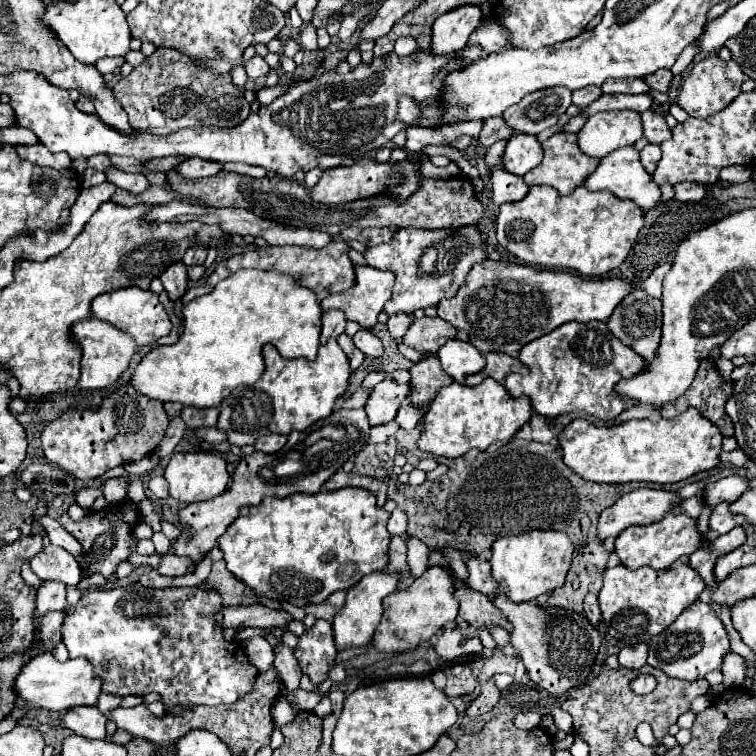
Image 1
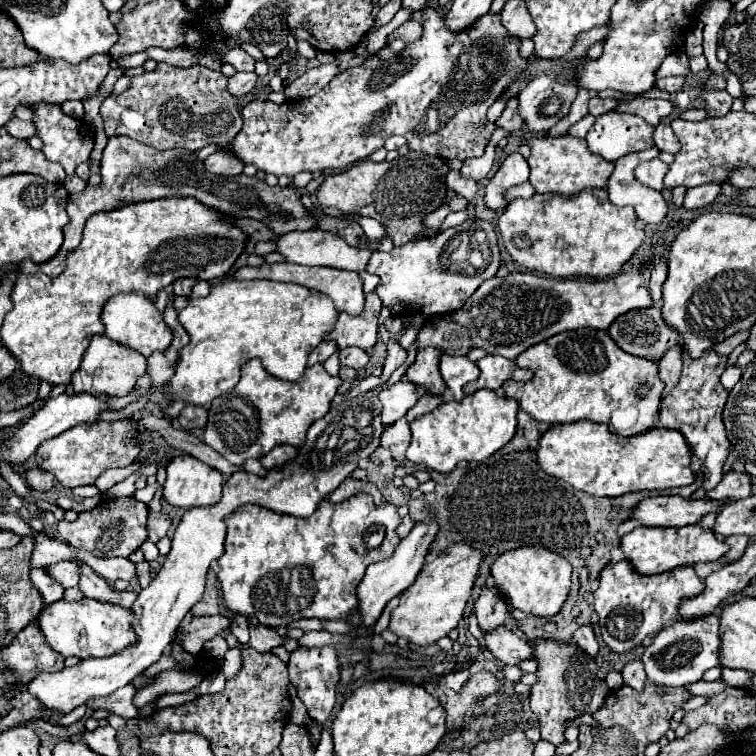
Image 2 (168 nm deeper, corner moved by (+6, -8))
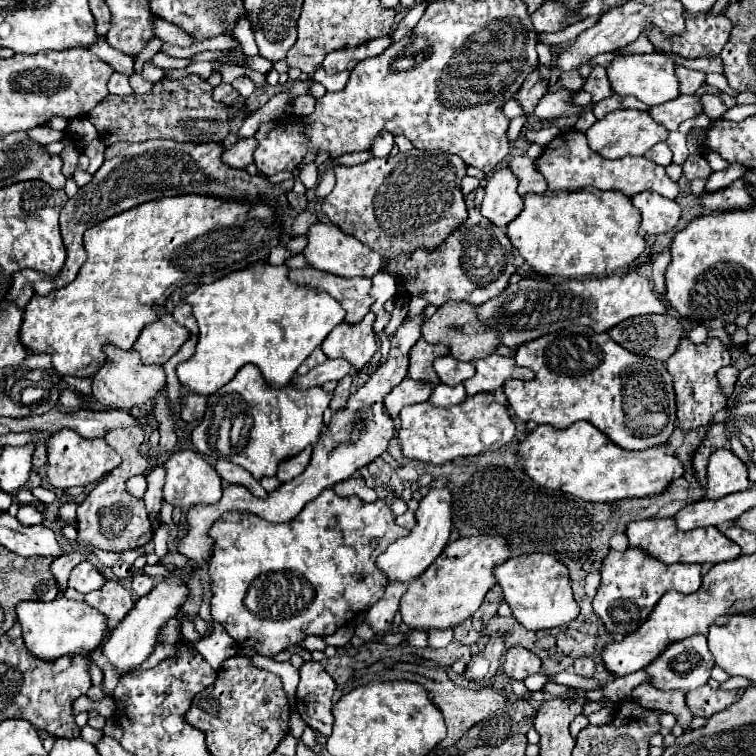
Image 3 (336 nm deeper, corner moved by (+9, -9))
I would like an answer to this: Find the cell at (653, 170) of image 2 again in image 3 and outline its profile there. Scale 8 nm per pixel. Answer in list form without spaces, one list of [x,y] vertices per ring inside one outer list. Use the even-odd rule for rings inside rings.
[[[566,131],[554,137],[536,159],[536,169],[548,183],[552,191],[576,191],[582,187],[596,187],[606,191],[620,191],[624,195],[640,193],[640,191],[656,191],[662,197],[676,199],[678,185],[666,175],[662,165],[656,165],[644,157],[624,157],[624,159],[604,159],[598,153],[592,153],[588,147],[586,135],[580,131]]]

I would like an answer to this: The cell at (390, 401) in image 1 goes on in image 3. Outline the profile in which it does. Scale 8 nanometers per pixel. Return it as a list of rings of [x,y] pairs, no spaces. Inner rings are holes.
[[[404,379],[400,385],[396,385],[384,399],[384,407],[386,413],[394,419],[400,415],[400,411],[404,407],[416,405],[428,401],[433,391],[433,385],[430,383],[422,383],[422,381],[414,381],[414,379]]]

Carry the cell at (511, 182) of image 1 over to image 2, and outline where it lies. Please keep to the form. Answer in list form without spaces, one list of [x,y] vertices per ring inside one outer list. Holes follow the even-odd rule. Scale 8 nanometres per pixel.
[[[525,182],[525,184],[519,184],[519,186],[509,188],[505,196],[507,196],[507,200],[513,200],[513,198],[529,198],[533,194],[535,194],[535,188],[529,182]]]

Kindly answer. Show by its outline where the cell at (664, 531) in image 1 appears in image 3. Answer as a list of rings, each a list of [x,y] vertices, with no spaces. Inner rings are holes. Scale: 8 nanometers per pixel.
[[[644,519],[644,521],[632,521],[626,529],[630,547],[638,547],[646,551],[650,557],[668,563],[722,563],[736,559],[740,555],[740,547],[728,537],[724,537],[716,527],[704,527],[704,529],[692,529],[692,531],[680,531],[676,525],[672,525],[672,519]]]

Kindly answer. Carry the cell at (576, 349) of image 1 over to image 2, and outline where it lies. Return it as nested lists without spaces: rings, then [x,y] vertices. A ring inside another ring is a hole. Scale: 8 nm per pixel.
[[[579,328],[579,330],[551,336],[545,342],[539,342],[539,344],[527,348],[527,352],[521,352],[515,362],[519,368],[533,370],[535,376],[531,382],[507,380],[503,384],[505,396],[515,398],[519,402],[519,406],[535,420],[541,420],[547,424],[591,420],[591,422],[607,424],[611,432],[625,436],[625,438],[643,434],[643,432],[649,432],[651,428],[655,428],[655,418],[659,416],[661,394],[665,388],[663,380],[659,378],[657,364],[623,352],[605,330]]]

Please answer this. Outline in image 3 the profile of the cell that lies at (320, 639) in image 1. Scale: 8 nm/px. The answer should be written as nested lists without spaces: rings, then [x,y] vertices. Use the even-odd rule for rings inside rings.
[[[304,661],[300,667],[300,685],[296,691],[296,707],[306,725],[328,737],[332,731],[332,693],[334,679],[320,661]]]

